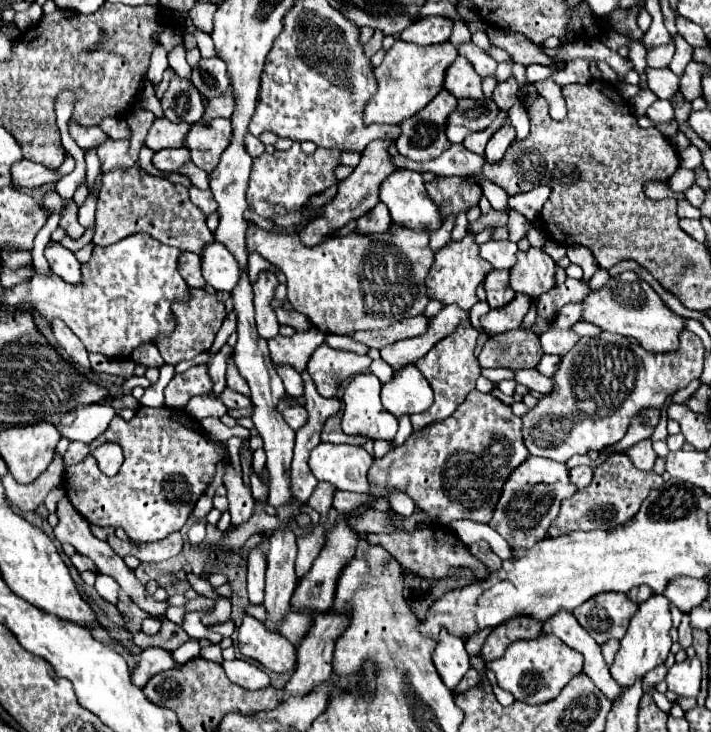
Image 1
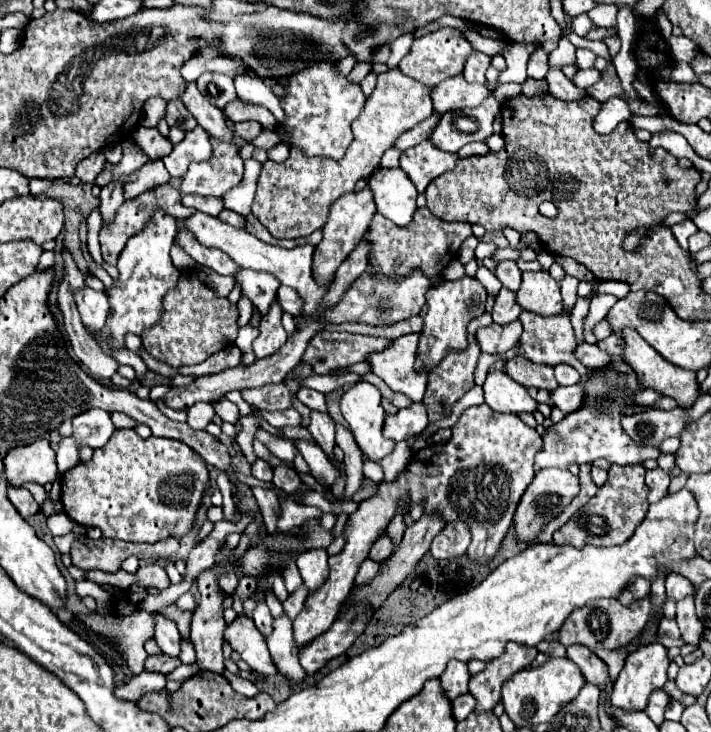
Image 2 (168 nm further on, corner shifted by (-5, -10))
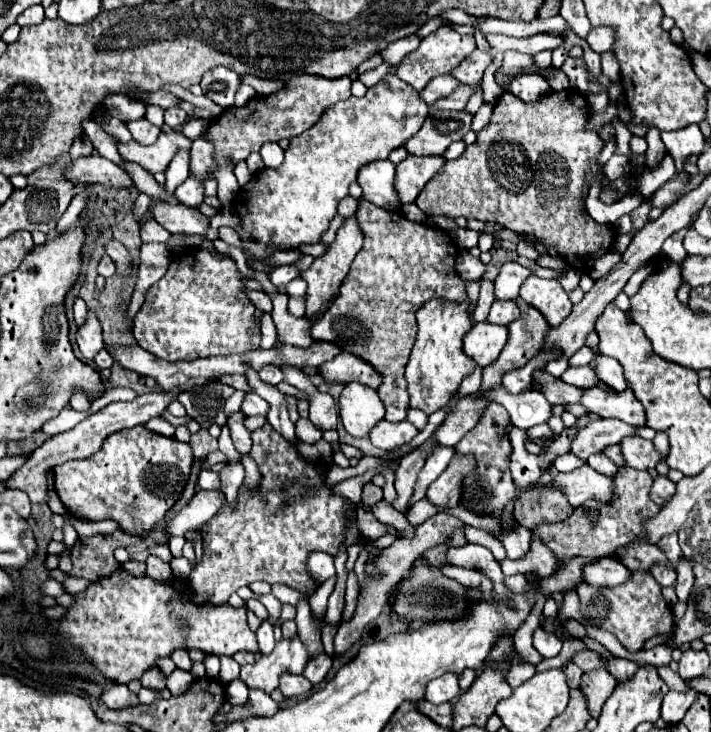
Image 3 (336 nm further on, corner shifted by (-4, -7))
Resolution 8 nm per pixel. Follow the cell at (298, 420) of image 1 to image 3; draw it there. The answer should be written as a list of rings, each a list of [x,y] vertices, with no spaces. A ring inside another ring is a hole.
[[[247,394],[243,404],[241,404],[241,412],[245,416],[267,416],[269,404],[267,404],[267,400],[263,400],[263,398],[255,396],[255,394]]]

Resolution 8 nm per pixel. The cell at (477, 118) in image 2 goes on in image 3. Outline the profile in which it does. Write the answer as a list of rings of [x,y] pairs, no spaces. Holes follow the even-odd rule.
[[[467,110],[431,112],[421,130],[405,142],[407,152],[417,156],[443,154],[455,140],[461,140],[471,130],[473,114]]]

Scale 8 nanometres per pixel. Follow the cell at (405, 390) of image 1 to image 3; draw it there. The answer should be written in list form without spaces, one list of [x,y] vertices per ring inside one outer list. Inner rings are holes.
[[[381,420],[373,430],[371,430],[371,442],[373,446],[381,448],[381,450],[393,450],[405,442],[411,442],[417,436],[417,428],[403,420],[403,422],[387,422]]]

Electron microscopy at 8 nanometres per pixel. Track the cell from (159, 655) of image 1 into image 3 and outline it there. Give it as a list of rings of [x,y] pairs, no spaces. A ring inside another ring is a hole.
[[[115,684],[111,690],[101,694],[101,702],[105,702],[113,710],[119,710],[119,708],[127,708],[127,706],[139,704],[139,698],[137,698],[137,694],[133,694],[127,688],[127,684]]]

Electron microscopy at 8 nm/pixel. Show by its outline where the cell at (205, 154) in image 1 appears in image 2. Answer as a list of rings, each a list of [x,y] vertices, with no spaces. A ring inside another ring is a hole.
[[[196,127],[188,131],[184,141],[176,143],[172,153],[166,155],[162,161],[172,177],[184,177],[192,161],[208,161],[210,157],[212,157],[212,145],[208,141],[208,133],[202,127]]]

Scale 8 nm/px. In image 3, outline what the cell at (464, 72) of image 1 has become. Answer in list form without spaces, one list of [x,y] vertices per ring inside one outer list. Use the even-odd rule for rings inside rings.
[[[439,76],[439,78],[431,80],[431,84],[427,84],[427,88],[425,88],[419,96],[421,96],[427,104],[433,104],[435,100],[453,94],[459,86],[461,86],[461,82],[455,80],[453,76]]]

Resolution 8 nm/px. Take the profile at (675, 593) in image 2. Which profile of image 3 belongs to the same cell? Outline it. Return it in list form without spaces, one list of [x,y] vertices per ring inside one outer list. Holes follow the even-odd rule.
[[[655,564],[655,568],[651,568],[651,574],[661,586],[673,586],[677,580],[677,572],[673,568],[663,568],[663,564]]]

